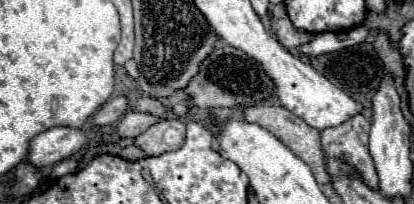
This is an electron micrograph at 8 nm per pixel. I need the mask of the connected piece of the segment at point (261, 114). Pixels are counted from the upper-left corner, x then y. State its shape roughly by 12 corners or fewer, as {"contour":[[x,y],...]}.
{"contour":[[244,109],[244,119],[276,135],[312,169],[332,181],[320,133],[288,109]]}

